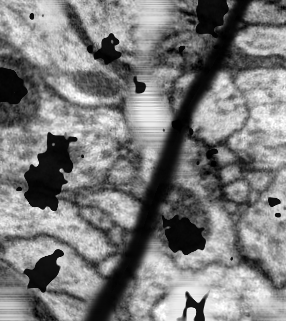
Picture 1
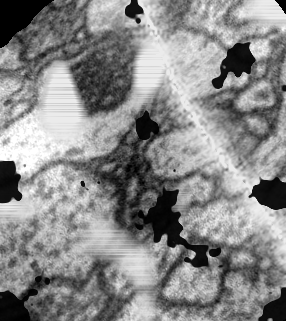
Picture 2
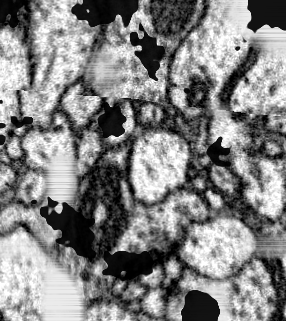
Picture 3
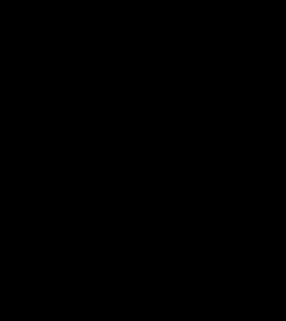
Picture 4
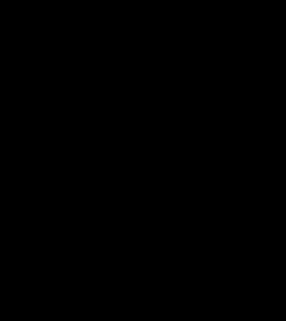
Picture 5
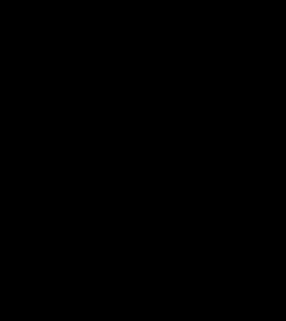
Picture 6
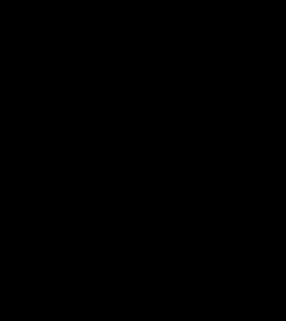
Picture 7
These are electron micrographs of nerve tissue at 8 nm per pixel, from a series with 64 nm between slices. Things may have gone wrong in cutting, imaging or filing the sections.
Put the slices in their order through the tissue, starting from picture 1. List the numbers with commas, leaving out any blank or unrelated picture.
1, 3, 2

